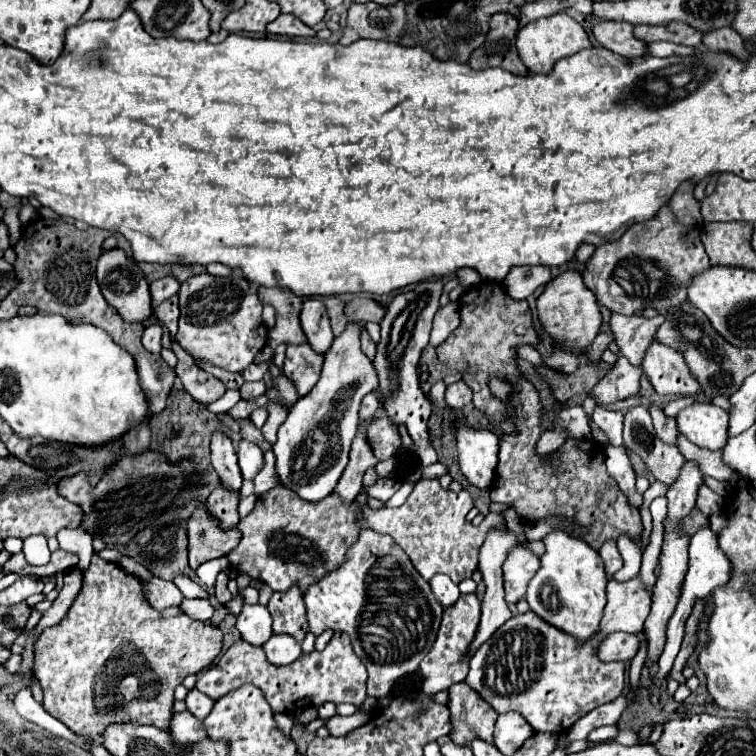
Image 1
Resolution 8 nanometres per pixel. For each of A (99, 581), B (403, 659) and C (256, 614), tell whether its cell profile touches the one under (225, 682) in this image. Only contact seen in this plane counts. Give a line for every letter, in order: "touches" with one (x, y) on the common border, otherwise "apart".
A: touches (209, 665)
B: touches (357, 656)
C: touches (250, 642)

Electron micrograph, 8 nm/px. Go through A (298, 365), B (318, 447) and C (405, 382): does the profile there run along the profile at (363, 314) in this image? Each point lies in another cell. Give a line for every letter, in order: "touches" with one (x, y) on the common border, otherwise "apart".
A: apart
B: touches (355, 321)
C: touches (384, 316)

